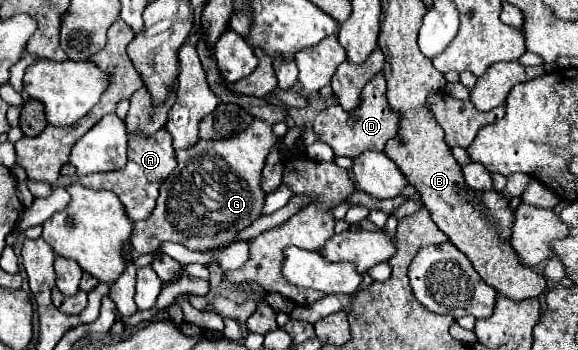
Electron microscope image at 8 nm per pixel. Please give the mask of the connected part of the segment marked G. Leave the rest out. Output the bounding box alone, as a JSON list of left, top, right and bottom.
[130,118,278,254]

